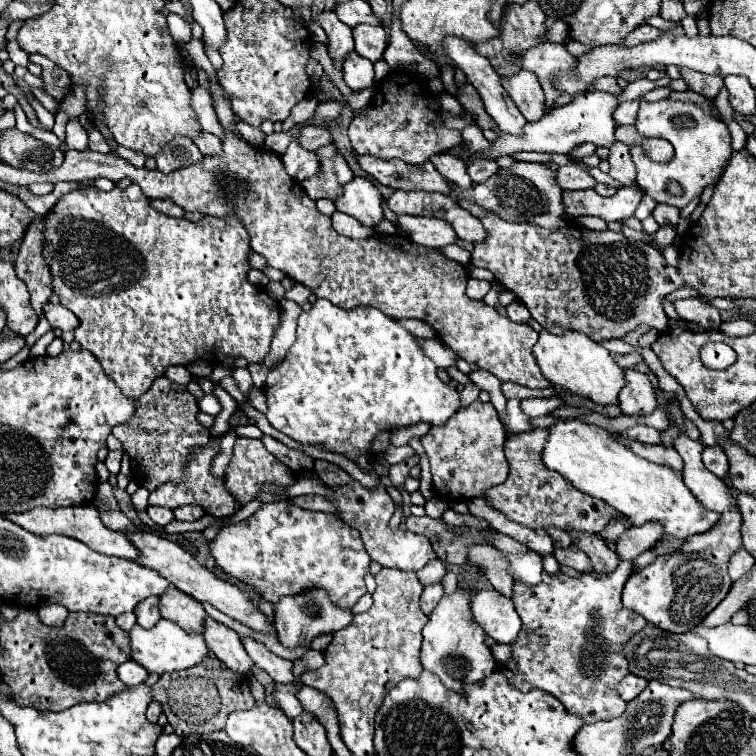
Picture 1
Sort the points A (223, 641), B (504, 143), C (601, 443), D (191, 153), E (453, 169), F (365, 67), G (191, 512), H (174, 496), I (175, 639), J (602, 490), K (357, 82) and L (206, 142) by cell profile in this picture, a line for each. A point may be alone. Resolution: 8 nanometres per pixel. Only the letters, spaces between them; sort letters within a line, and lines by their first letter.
A
B
C J
D
E
F K
G
H
I
L

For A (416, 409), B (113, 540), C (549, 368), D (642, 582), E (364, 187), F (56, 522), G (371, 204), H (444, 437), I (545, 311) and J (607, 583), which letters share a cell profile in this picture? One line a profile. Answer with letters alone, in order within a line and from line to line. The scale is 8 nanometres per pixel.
A
B F
C
D
E G
H
I
J

